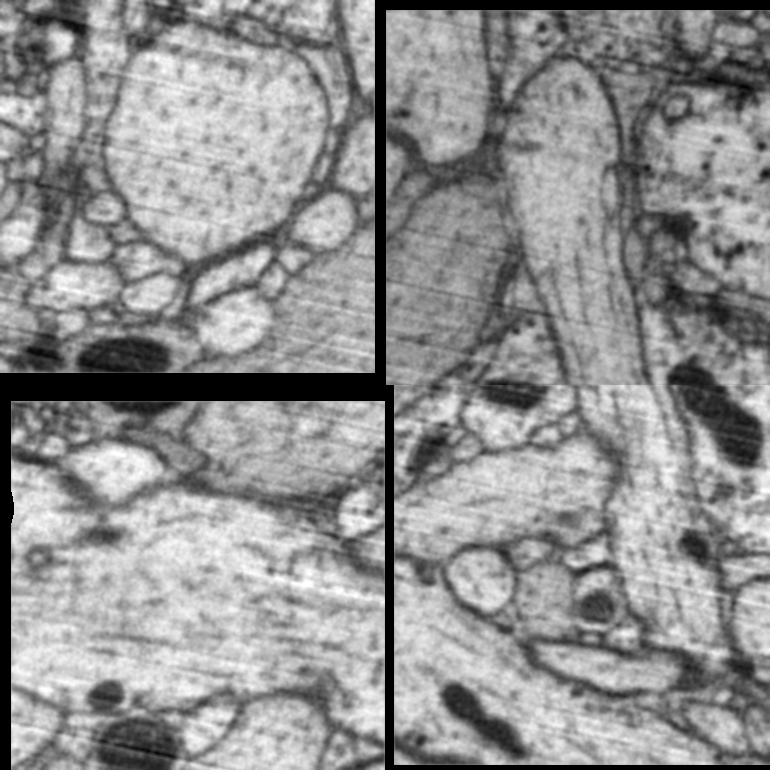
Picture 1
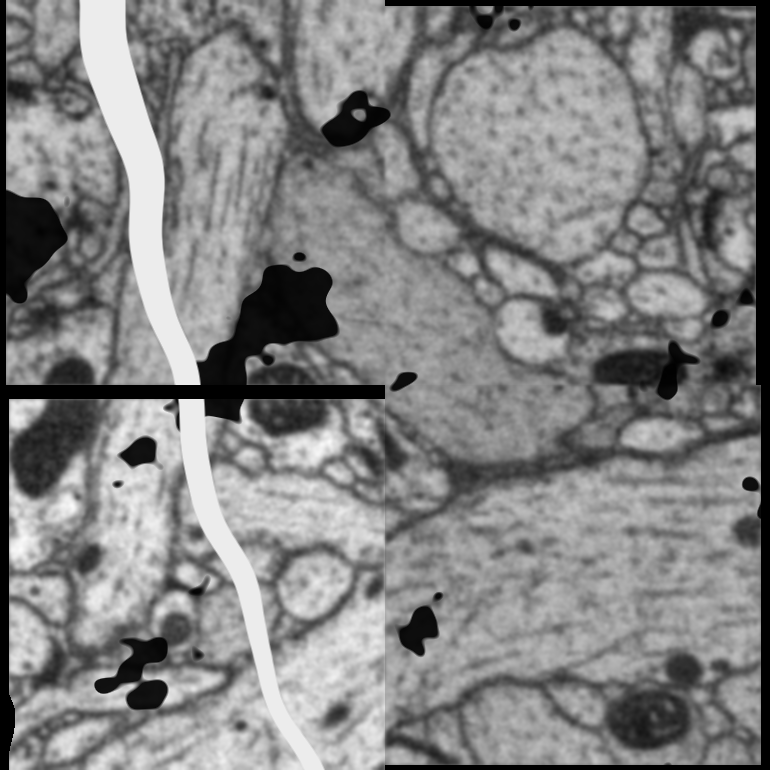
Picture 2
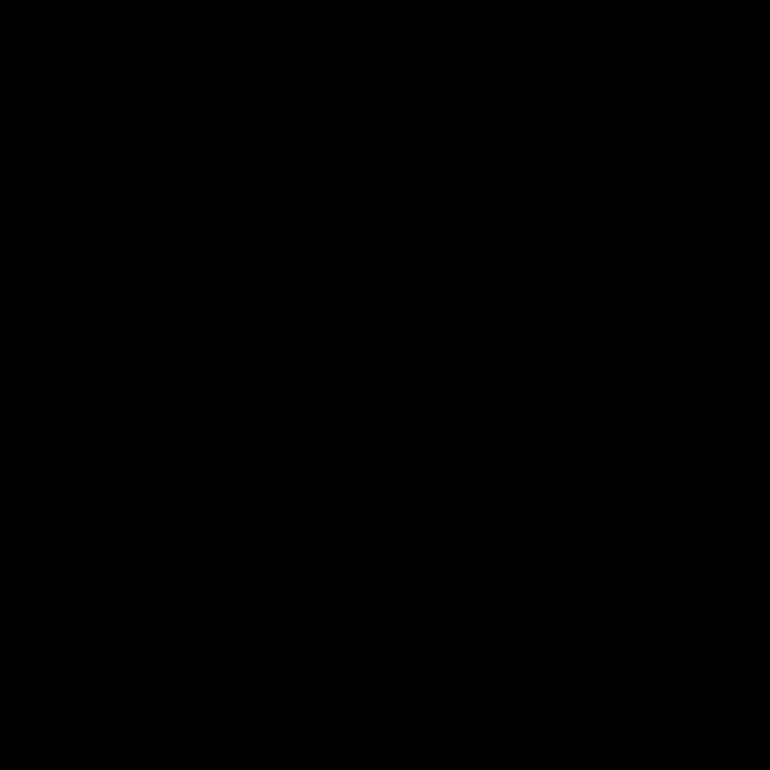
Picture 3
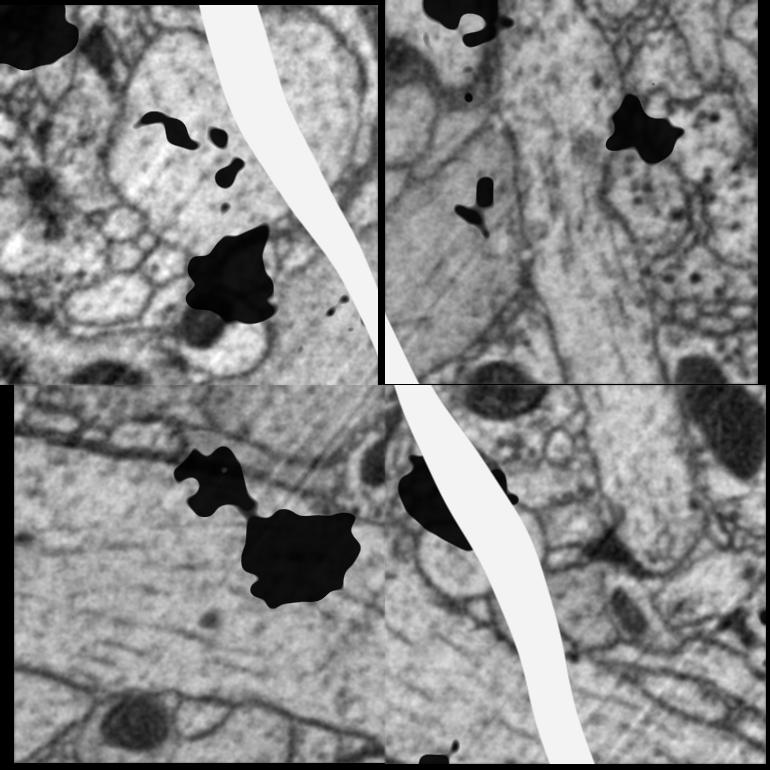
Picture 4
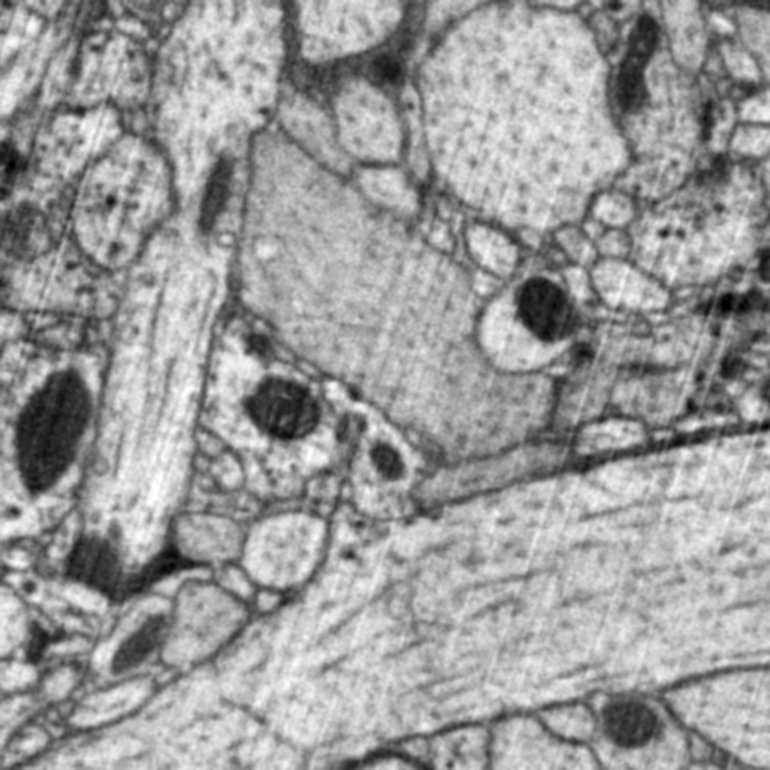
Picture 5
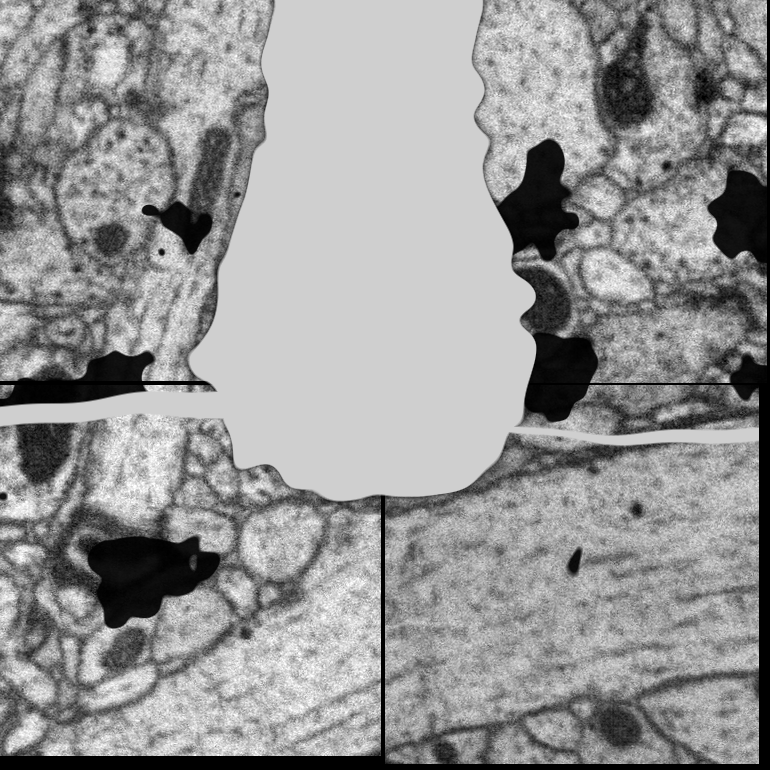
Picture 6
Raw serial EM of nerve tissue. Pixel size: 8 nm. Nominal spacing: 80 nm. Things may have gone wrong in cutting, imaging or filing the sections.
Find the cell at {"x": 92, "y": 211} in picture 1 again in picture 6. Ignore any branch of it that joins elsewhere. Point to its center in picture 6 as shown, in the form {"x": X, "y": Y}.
{"x": 595, "y": 195}

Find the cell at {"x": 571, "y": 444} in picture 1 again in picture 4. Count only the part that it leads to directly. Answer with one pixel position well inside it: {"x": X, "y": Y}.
{"x": 580, "y": 481}

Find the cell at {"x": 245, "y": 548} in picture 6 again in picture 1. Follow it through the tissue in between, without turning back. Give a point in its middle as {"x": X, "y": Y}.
{"x": 481, "y": 575}

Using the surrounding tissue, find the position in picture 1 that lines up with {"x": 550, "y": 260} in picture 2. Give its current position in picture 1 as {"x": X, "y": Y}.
{"x": 212, "y": 248}

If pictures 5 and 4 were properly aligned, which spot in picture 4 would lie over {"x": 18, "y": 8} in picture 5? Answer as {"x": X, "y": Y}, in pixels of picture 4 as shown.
{"x": 751, "y": 1}

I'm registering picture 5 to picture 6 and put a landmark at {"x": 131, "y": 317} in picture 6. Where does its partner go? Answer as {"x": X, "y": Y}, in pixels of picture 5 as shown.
{"x": 137, "y": 330}

